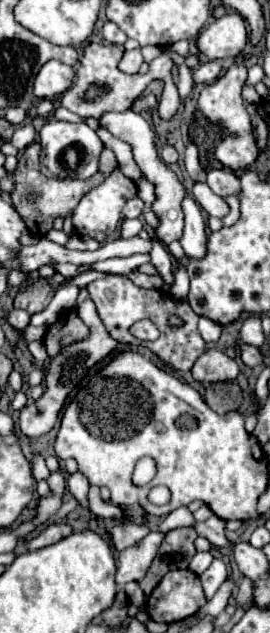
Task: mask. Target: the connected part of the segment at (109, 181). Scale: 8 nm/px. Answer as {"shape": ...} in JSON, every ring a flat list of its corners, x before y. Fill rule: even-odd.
{"shape":[[118,168,100,184,96,186,94,190,90,190,82,200,80,204,74,208,72,212,72,222,74,222,74,234,78,236,88,236,88,238,94,238,98,242,104,242,116,228,118,220,122,218,122,206,128,198,134,198,136,196,136,184,126,178]]}

